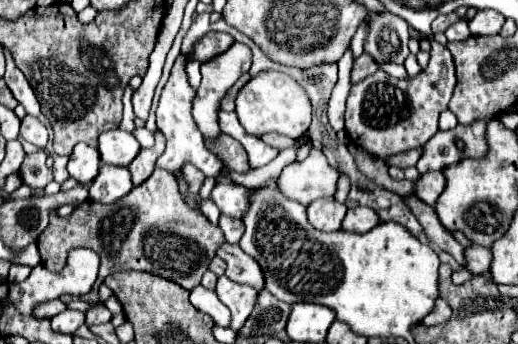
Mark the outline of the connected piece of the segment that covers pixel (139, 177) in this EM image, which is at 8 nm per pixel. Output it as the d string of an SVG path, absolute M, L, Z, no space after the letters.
M156 132L156 144L154 144L152 148L148 148L148 150L140 150L140 154L138 154L138 156L134 158L134 162L128 166L130 172L132 172L132 182L134 182L134 186L142 184L144 180L148 180L148 178L152 176L152 172L154 172L154 168L156 168L156 160L158 160L158 156L162 156L162 152L164 152L164 144L166 144L166 140L164 140L162 132Z

